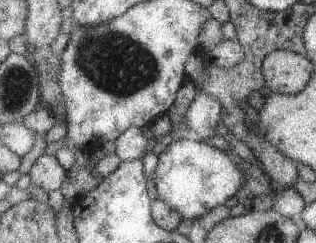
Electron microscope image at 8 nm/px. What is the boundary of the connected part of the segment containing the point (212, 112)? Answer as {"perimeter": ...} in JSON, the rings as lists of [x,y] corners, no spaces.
{"perimeter":[[[197,92],[186,114],[188,126],[194,136],[203,139],[214,136],[221,112],[223,112],[221,101],[208,93]]]}

